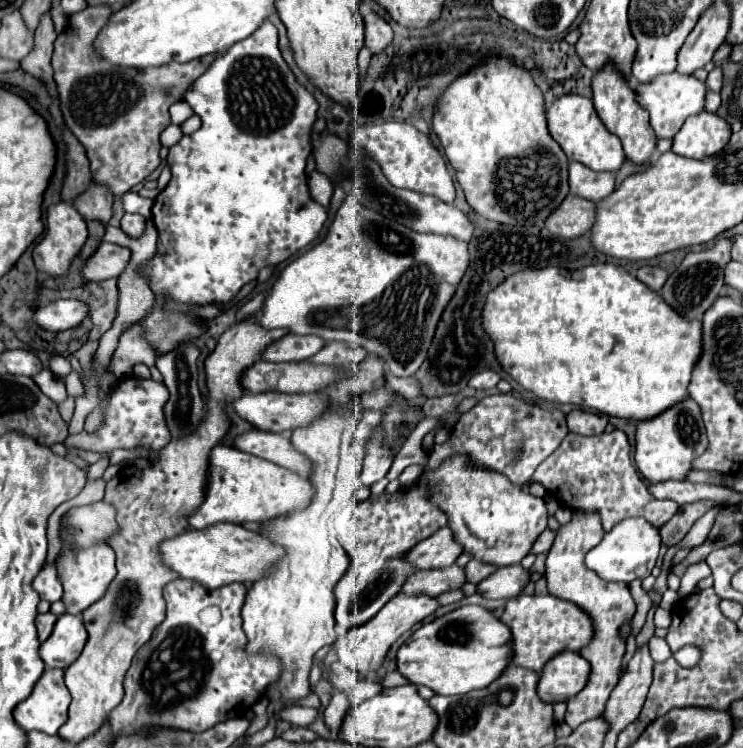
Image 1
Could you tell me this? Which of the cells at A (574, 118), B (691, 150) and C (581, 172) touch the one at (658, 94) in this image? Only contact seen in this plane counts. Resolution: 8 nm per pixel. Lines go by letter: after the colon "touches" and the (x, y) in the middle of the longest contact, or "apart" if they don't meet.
A: apart
B: touches (685, 121)
C: apart

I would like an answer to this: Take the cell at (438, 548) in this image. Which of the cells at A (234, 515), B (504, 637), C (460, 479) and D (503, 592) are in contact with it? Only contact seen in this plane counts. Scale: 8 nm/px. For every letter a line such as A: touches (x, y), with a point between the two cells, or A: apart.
A: apart
B: apart
C: touches (454, 538)
D: apart

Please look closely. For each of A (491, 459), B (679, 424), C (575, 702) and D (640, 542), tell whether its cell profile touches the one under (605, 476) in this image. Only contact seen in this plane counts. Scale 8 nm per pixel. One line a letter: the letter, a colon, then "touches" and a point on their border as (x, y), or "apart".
A: touches (547, 457)
B: touches (639, 472)
C: touches (595, 514)
D: touches (631, 517)

